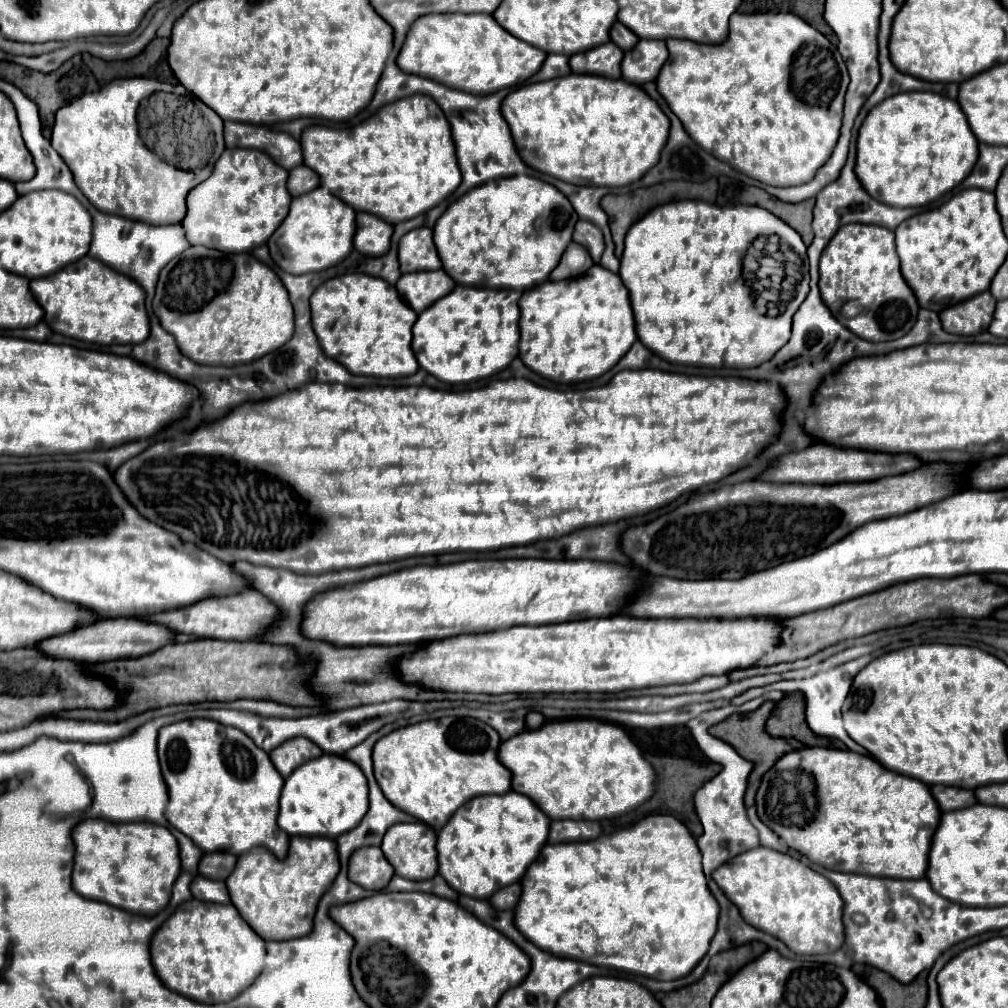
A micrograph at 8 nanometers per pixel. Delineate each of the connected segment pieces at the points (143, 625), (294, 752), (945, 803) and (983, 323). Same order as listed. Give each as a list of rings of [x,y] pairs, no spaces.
[[[103,619],[93,623],[91,627],[81,627],[81,631],[69,631],[69,635],[59,635],[57,639],[45,639],[45,643],[41,643],[41,647],[37,649],[41,649],[41,653],[49,653],[53,659],[63,657],[79,663],[99,663],[153,653],[159,647],[173,643],[173,635],[173,631],[141,619]]]
[[[305,737],[289,739],[269,753],[269,757],[273,759],[273,765],[277,767],[283,779],[287,779],[301,763],[307,763],[309,759],[317,759],[321,755],[323,751]]]
[[[931,785],[929,789],[943,811],[971,807],[973,803],[977,803],[975,793],[971,789],[959,789],[959,787],[949,787],[949,785]]]
[[[989,291],[941,311],[945,331],[955,335],[977,335],[987,331],[995,313],[995,299]]]

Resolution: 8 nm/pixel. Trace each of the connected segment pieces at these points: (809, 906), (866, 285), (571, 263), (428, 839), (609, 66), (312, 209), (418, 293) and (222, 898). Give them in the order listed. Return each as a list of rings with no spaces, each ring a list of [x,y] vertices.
[[[755,847],[737,855],[713,871],[713,881],[725,897],[737,905],[741,917],[777,939],[793,953],[833,953],[843,945],[843,901],[829,879],[815,873],[799,859],[767,847]]]
[[[851,223],[833,235],[819,263],[819,293],[843,327],[867,341],[903,337],[917,321],[917,299],[901,277],[893,231],[879,225]]]
[[[571,243],[549,279],[551,281],[561,281],[561,279],[571,279],[571,277],[583,275],[591,265],[593,265],[593,261],[587,255],[587,251],[581,245]]]
[[[395,823],[389,827],[389,831],[383,837],[381,849],[385,851],[385,857],[393,865],[395,873],[413,879],[413,881],[423,881],[423,879],[433,879],[437,875],[437,833],[425,825],[425,823]]]
[[[605,43],[591,51],[575,55],[571,63],[573,63],[573,71],[577,73],[591,73],[591,75],[605,75],[609,79],[619,79],[621,59],[623,59],[623,51],[615,43]]]
[[[317,187],[301,197],[295,197],[291,201],[289,215],[267,241],[273,261],[293,275],[323,271],[341,263],[353,249],[355,215],[353,207],[337,199],[331,191],[325,191],[325,187]]]
[[[443,269],[437,271],[417,271],[401,275],[397,281],[397,291],[413,307],[415,313],[421,313],[437,299],[445,297],[455,287],[455,281],[445,275]]]
[[[197,875],[191,883],[191,893],[195,899],[205,899],[211,903],[229,903],[229,893],[223,881],[205,879],[203,875]]]

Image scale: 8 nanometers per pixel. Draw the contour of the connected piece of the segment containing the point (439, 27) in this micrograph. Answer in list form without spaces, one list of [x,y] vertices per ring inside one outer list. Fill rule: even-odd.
[[[441,13],[425,15],[413,23],[399,51],[397,65],[401,71],[437,79],[453,89],[467,93],[493,93],[529,79],[545,61],[545,53],[521,39],[513,39],[491,15]],[[479,17],[479,19],[477,19]]]

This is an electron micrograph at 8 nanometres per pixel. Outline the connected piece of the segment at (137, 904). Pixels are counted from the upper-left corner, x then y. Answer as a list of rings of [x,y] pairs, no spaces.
[[[83,819],[73,827],[75,869],[73,889],[89,899],[105,901],[113,907],[139,915],[155,915],[169,897],[181,873],[177,839],[167,827],[155,823],[111,823],[103,819]]]

